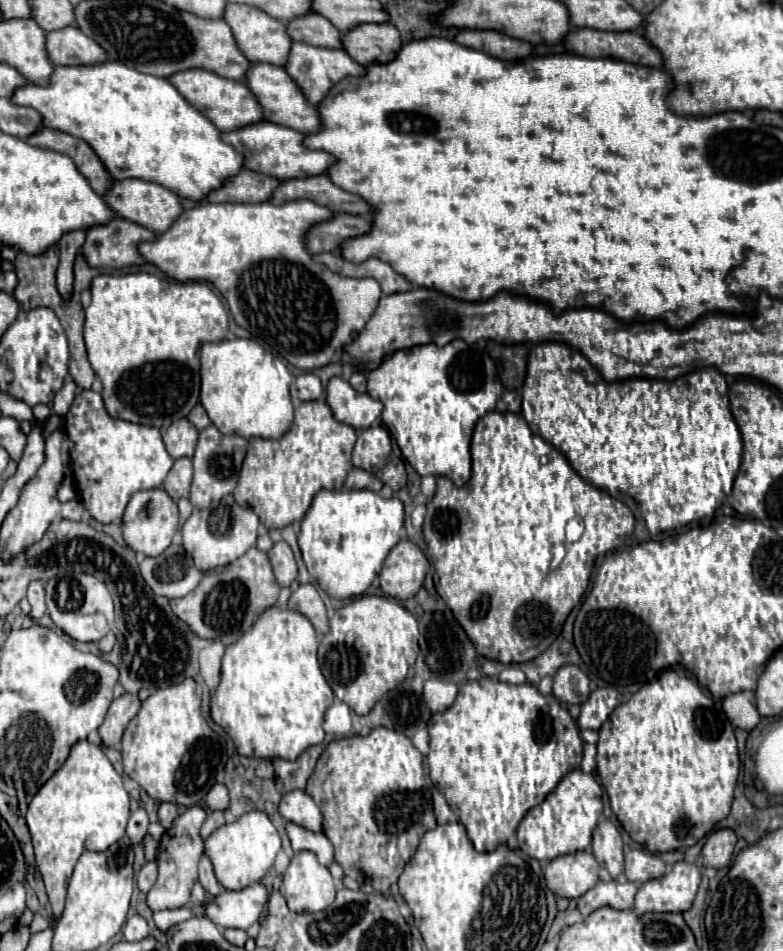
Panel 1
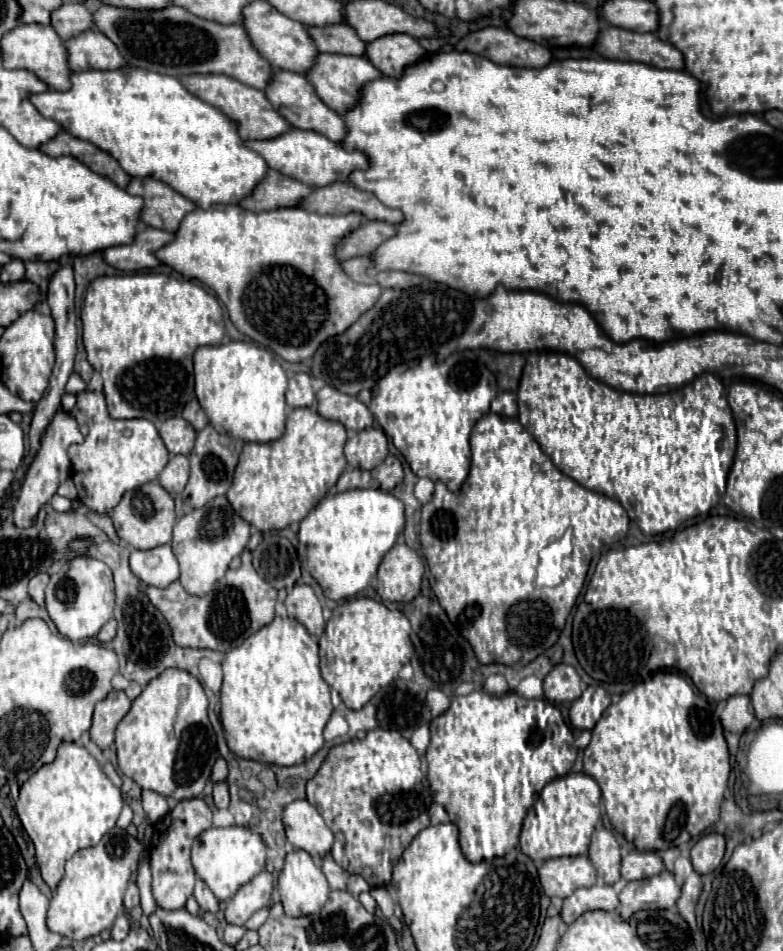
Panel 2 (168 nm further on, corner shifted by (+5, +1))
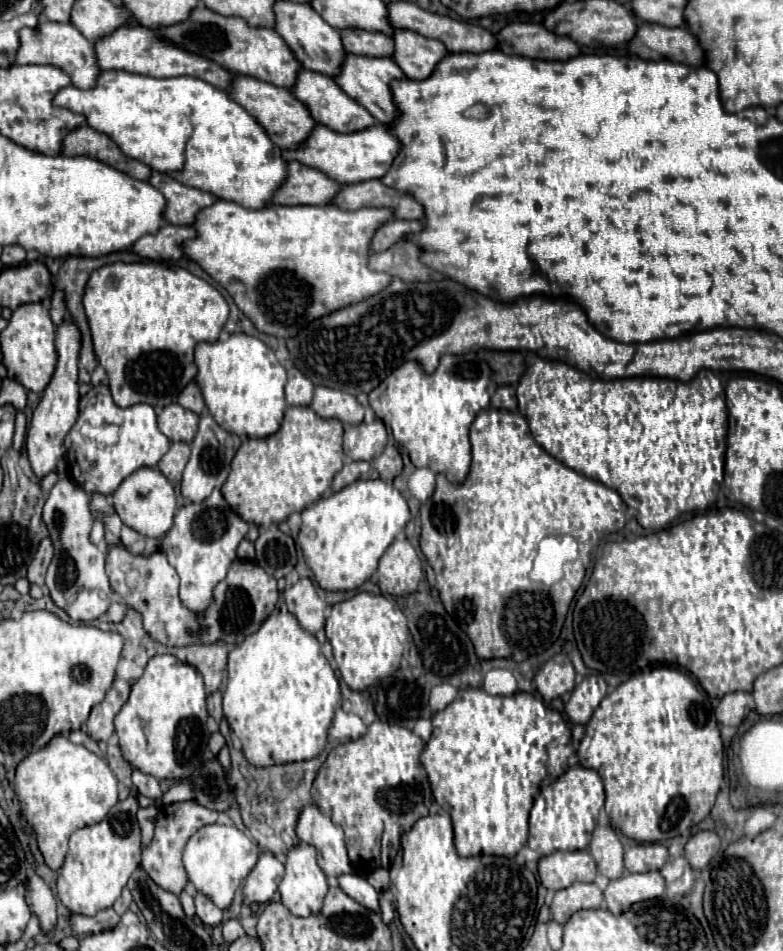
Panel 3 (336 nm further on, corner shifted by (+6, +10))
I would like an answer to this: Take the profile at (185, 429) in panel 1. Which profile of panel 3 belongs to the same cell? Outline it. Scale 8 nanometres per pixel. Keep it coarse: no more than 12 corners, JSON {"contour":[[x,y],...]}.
{"contour":[[179,404],[159,414],[159,430],[171,442],[191,442],[199,416]]}

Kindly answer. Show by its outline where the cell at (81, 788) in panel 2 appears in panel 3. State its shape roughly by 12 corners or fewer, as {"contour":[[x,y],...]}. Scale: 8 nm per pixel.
{"contour":[[65,736],[19,762],[15,792],[51,870],[117,804],[101,756]]}

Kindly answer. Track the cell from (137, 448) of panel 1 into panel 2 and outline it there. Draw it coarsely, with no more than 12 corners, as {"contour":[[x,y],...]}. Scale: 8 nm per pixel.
{"contour":[[102,393],[70,415],[80,503],[112,511],[170,459],[152,421],[112,419]]}

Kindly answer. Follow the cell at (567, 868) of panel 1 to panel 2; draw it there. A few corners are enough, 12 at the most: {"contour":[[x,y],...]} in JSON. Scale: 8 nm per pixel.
{"contour":[[588,855],[548,859],[540,885],[548,897],[570,897],[596,883]]}

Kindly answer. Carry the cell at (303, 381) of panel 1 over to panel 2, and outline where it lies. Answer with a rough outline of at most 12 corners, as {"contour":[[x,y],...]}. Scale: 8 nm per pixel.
{"contour":[[296,373],[288,381],[286,403],[310,407],[316,401],[312,377]]}

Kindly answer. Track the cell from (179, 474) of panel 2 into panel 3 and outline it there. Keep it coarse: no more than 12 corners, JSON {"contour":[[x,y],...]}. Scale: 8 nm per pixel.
{"contour":[[173,442],[159,460],[159,470],[179,482],[189,460],[187,442]]}

